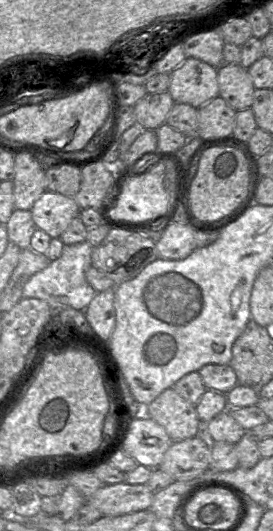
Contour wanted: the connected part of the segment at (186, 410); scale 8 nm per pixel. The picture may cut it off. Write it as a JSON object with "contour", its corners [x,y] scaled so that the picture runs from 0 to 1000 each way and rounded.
{"contour":[[[634,729],[604,733],[542,765],[527,780],[601,804],[634,831],[663,831],[740,815],[714,761],[667,748]]]}

